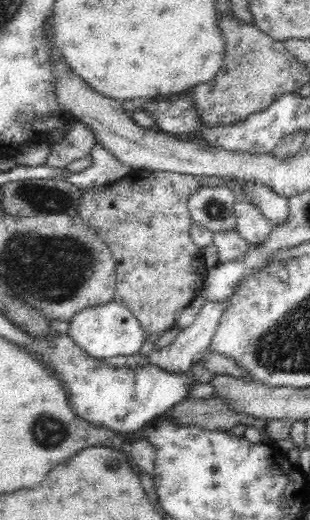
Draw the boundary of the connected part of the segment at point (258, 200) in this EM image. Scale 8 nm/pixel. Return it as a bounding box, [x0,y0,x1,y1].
[242,185,288,226]

